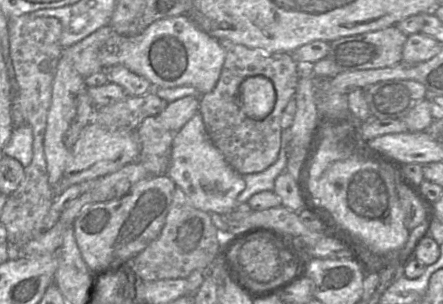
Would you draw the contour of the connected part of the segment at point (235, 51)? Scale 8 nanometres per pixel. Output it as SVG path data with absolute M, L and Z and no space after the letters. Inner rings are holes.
M228 39L218 40L226 51L225 61L221 70L219 80L213 90L200 96L199 111L203 116L206 132L212 143L219 149L226 161L240 174L259 173L273 164L279 155L281 148L282 128L280 125L282 113L295 96L300 78L300 65L290 52L264 53L258 49L248 48L244 45L234 43ZM261 75L268 78L274 86L276 100L270 114L262 120L254 120L246 116L240 106L239 86L250 76Z

